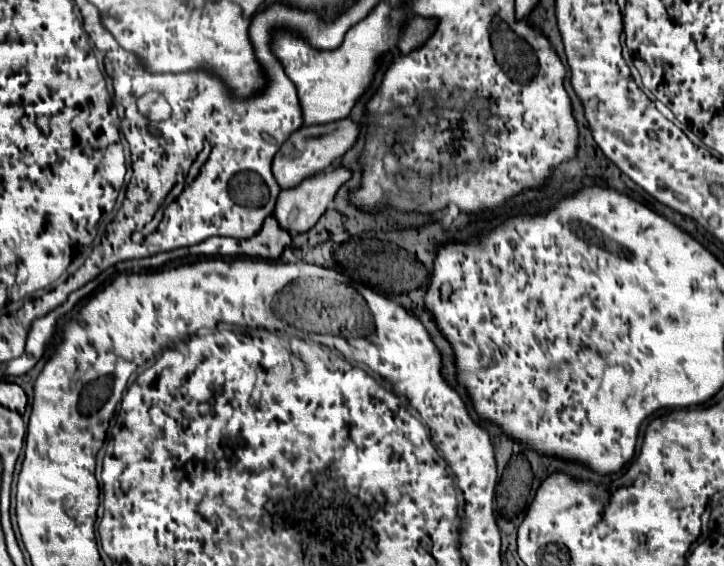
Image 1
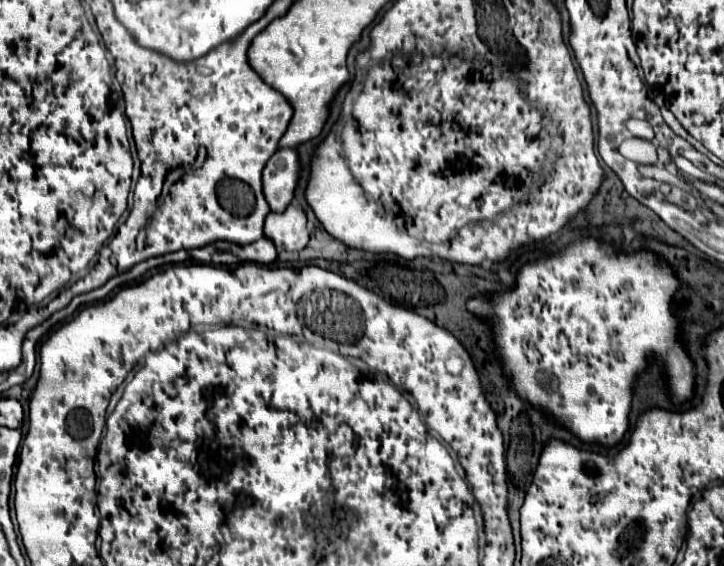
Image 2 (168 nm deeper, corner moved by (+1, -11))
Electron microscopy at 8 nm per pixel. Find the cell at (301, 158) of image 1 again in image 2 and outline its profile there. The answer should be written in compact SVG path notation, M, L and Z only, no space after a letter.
M279 149L263 169L263 193L271 211L281 213L291 203L301 179L297 149Z

